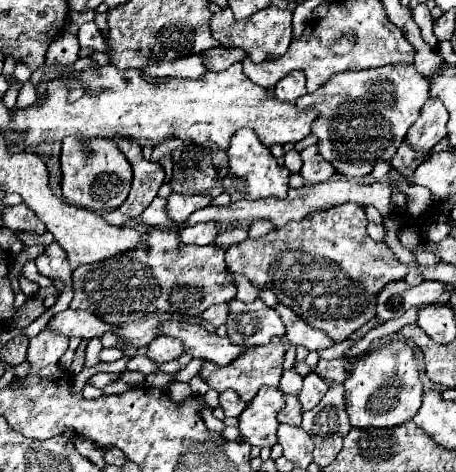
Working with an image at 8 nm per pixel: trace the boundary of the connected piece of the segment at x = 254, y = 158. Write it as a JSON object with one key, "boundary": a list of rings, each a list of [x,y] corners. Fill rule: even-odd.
{"boundary":[[[241,128],[231,138],[231,146],[227,150],[229,172],[223,178],[223,190],[231,196],[231,200],[259,200],[259,198],[285,198],[289,190],[289,176],[291,172],[281,166],[271,150],[257,138],[251,128]]]}

